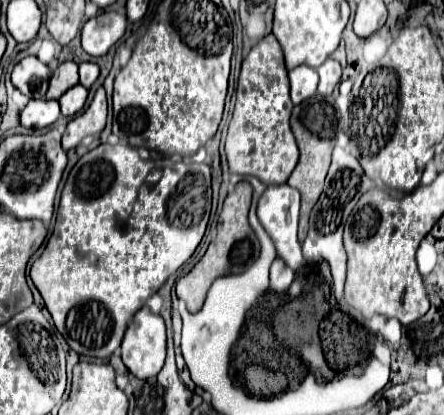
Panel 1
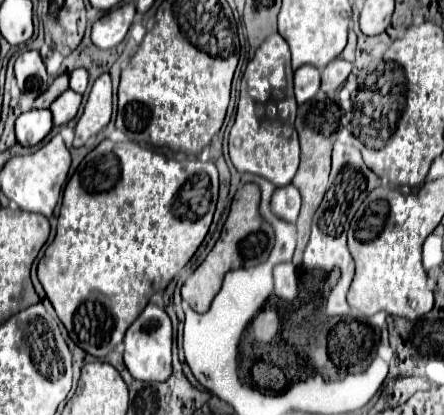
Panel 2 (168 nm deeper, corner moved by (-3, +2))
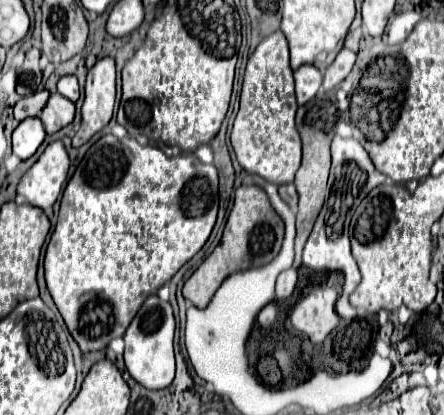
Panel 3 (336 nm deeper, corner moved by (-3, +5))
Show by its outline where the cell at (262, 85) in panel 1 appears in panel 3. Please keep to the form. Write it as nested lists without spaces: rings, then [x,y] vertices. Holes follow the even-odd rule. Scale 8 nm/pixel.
[[[277,30],[255,48],[245,68],[241,106],[231,132],[231,144],[243,170],[257,174],[277,186],[293,182],[301,164],[301,138],[295,128],[295,112],[297,102],[293,90],[293,70],[289,66],[287,38],[281,30]]]

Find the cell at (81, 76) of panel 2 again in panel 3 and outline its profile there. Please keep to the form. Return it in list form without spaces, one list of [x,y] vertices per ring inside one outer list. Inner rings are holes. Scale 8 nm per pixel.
[[[63,76],[63,78],[57,82],[57,92],[59,92],[61,96],[65,96],[67,100],[77,102],[77,100],[79,100],[79,84],[77,84],[77,78],[75,78],[75,76]]]

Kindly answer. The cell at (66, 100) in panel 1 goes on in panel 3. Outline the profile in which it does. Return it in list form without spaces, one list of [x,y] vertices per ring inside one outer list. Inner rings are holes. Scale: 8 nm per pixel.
[[[55,92],[55,94],[51,94],[51,98],[45,104],[45,108],[43,108],[39,118],[41,118],[43,126],[45,126],[45,132],[55,134],[63,126],[71,124],[73,116],[75,116],[75,104],[65,100],[63,96],[57,96],[57,92]]]

